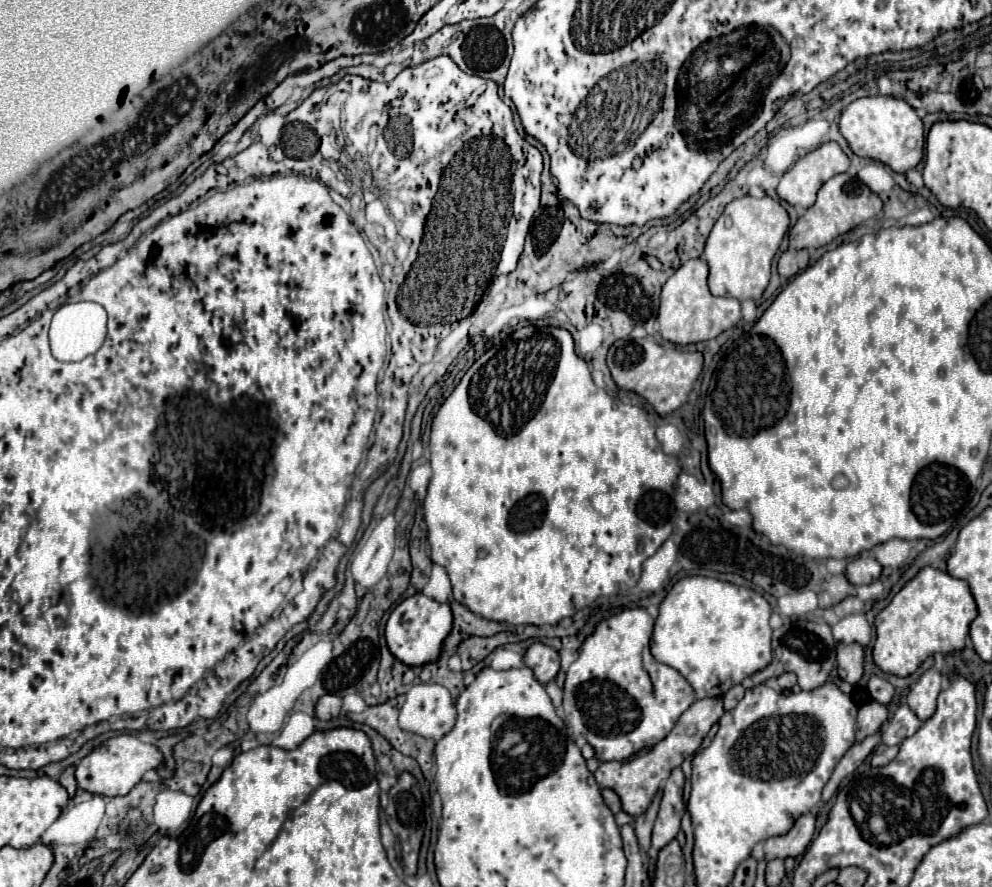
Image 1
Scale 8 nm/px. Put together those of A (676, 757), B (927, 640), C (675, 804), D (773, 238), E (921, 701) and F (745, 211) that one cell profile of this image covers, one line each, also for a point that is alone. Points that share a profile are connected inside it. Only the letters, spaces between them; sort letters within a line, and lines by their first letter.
A
B
C
D F
E

